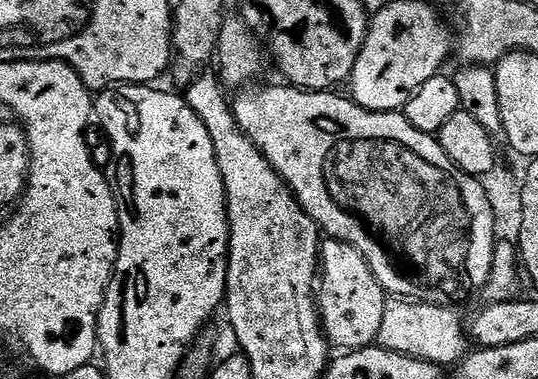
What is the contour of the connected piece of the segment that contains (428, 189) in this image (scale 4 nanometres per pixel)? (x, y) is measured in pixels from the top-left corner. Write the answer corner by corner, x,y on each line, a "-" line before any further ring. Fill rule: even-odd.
250,85
237,92
233,96
232,106
238,127
264,153
264,157
276,169
276,173
290,187
290,192
298,199
299,205
306,210
308,217
318,224
319,228
329,238
339,239
342,243
352,245
368,261
368,269
380,281
382,288
391,296
409,299
420,303
433,303
447,309
453,308
453,303
462,303
470,299
474,294
485,288
488,277
492,273
492,261
494,260
494,244
496,242
493,233
493,209
489,204
483,187
483,180
473,175
465,175
454,162
444,153
435,136
416,129
406,119
405,114
397,111
369,111
355,103
353,99
345,94
334,95
333,90
329,91
304,91
301,87
258,87

